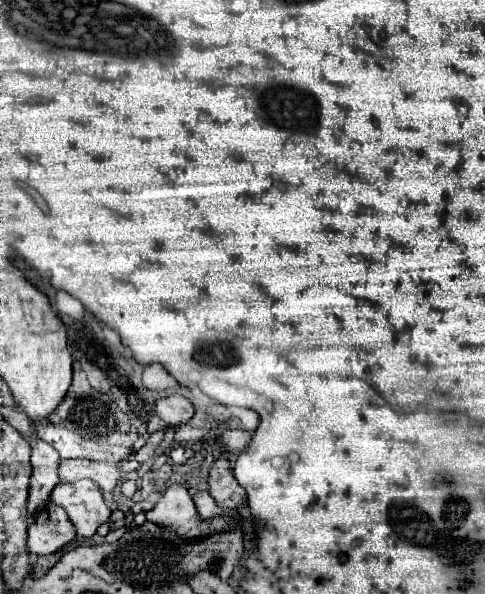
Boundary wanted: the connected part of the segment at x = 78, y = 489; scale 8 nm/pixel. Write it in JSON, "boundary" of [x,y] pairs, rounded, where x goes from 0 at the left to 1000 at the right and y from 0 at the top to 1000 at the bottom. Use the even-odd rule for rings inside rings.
{"boundary":[[[188,806],[118,816],[105,830],[105,847],[130,854],[159,891],[159,901],[188,904],[200,887],[229,870],[212,830]]]}

